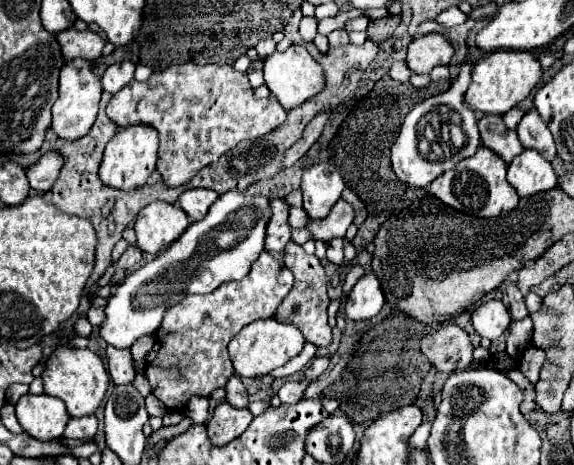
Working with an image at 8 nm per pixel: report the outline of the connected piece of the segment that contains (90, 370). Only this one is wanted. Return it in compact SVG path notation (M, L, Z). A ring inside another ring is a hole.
M57 348L51 358L47 360L43 372L45 392L49 396L61 398L67 404L67 412L75 418L95 414L99 408L107 388L109 388L109 374L101 362L101 358L91 350L77 350L77 348Z

